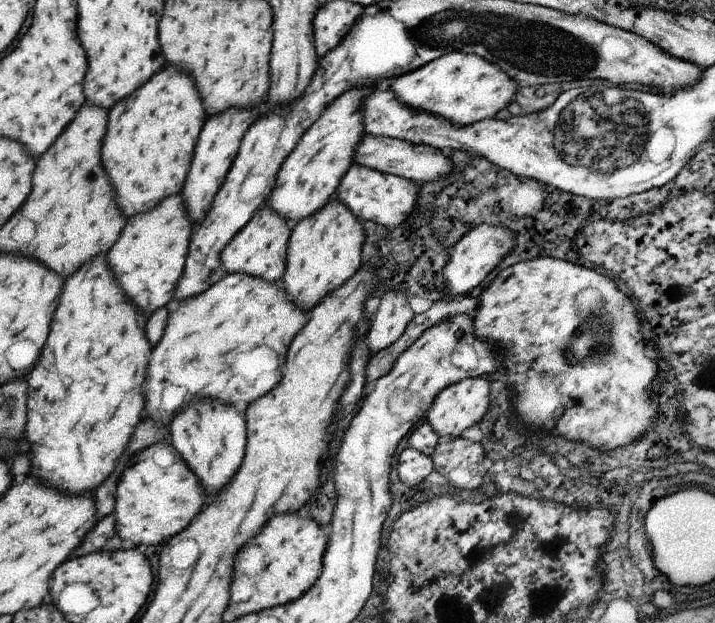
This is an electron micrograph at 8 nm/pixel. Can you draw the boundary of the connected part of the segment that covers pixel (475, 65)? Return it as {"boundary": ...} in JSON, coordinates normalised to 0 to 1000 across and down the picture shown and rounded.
{"boundary":[[[628,83],[575,116],[555,122],[541,135],[541,141],[569,173],[617,186],[642,202],[659,202],[673,193],[690,193],[692,180],[709,173],[720,161],[717,154],[726,144],[726,135],[723,128],[712,125],[709,116],[703,116],[692,103],[684,103],[673,90]]]}

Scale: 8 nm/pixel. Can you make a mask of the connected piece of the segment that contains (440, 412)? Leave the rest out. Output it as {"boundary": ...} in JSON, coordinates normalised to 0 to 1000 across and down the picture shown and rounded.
{"boundary":[[[673,604],[673,607],[656,607],[656,610],[645,610],[639,616],[631,616],[628,623],[622,623],[608,642],[606,652],[597,661],[597,677],[603,681],[603,687],[611,693],[611,700],[631,700],[634,706],[642,700],[650,700],[650,693],[656,687],[664,687],[684,661],[684,604]]]}

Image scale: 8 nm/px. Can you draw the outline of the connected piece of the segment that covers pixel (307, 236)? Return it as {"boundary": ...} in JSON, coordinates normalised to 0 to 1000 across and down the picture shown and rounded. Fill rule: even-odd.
{"boundary":[[[471,318],[460,321],[438,347],[418,353],[410,366],[404,385],[404,414],[401,430],[393,446],[393,462],[421,488],[421,494],[438,494],[460,465],[469,469],[471,459],[480,459],[502,433],[502,401],[508,392],[508,366],[499,356],[499,347]]]}

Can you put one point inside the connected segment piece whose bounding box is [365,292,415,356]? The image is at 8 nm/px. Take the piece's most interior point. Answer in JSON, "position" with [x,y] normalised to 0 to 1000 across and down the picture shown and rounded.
{"position":[550,504]}

